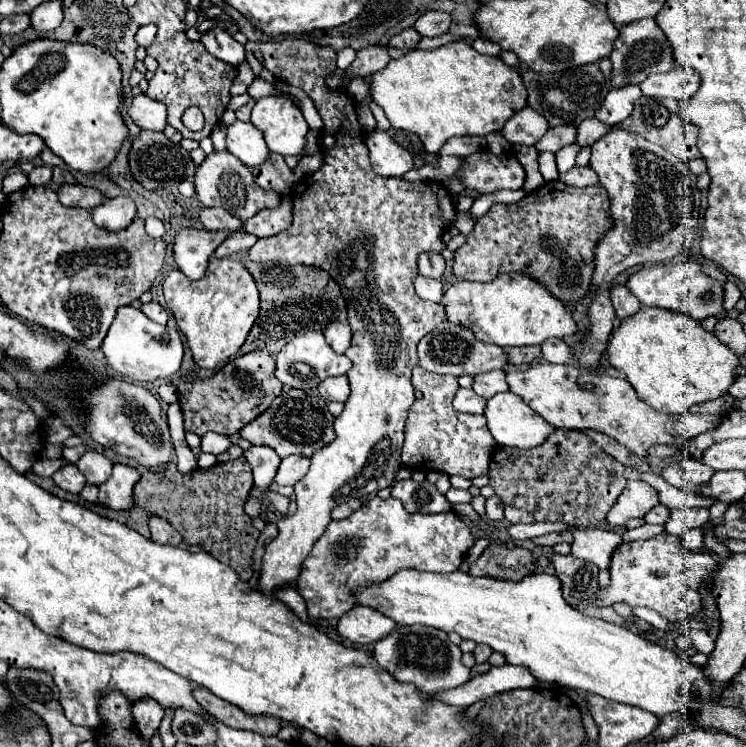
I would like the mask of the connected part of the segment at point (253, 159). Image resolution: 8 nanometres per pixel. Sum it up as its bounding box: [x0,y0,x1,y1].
[227,121,269,169]

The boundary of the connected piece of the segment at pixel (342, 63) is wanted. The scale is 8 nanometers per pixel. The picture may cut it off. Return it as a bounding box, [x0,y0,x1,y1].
[337,47,355,71]

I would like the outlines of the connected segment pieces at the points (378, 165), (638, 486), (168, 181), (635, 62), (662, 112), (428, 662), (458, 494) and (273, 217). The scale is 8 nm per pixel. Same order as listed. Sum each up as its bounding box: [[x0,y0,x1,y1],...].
[[367,131,413,177],[607,481,659,527],[129,131,197,191],[609,19,675,87],[621,97,699,161],[373,625,471,697],[445,487,471,505],[243,197,293,237]]

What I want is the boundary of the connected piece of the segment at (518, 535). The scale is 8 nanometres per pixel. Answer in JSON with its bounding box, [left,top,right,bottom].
[507,523,571,541]

